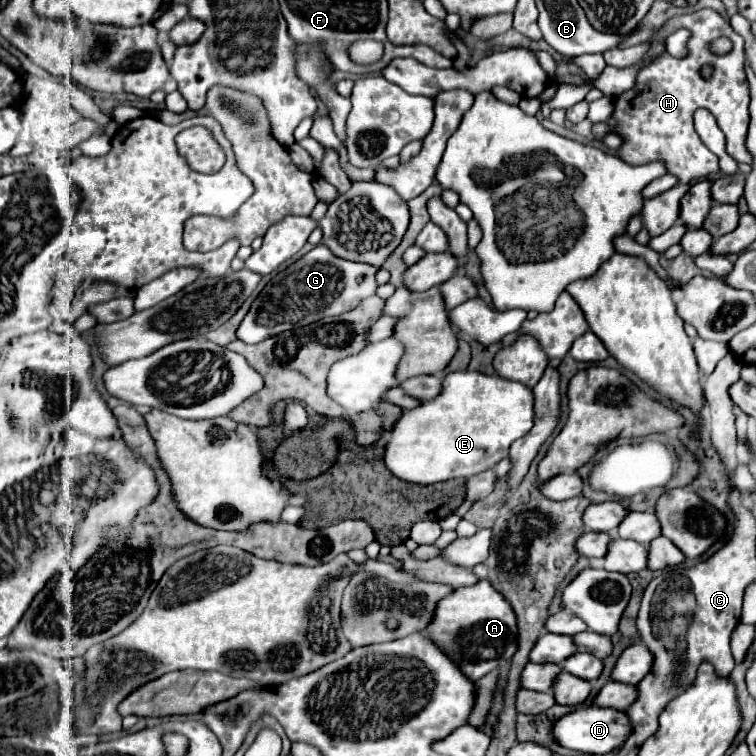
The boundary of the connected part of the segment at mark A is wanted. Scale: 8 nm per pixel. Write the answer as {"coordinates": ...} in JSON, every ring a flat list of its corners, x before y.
{"coordinates":[[477,581,471,587,459,587,437,601,431,623,421,631,433,641,469,681,477,681,499,663,509,661,517,651,517,625,509,603,489,581]]}

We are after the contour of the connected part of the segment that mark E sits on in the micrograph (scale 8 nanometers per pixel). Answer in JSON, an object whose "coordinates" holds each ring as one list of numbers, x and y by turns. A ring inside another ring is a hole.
{"coordinates":[[477,371,447,373,441,385,441,393,417,405,415,409,403,411,391,429,391,439,385,445,385,467,401,481,413,485,433,485,447,479,461,479,477,475,485,469,493,469,501,459,509,455,509,447,515,439,527,435,533,427,533,393,517,383,497,375,483,375]]}

